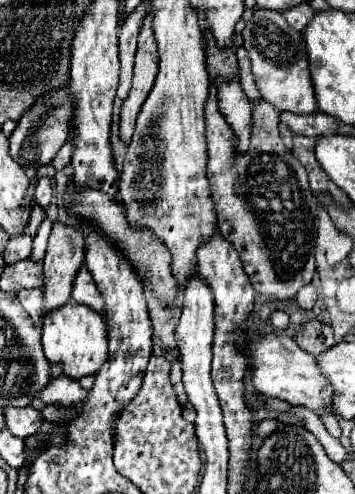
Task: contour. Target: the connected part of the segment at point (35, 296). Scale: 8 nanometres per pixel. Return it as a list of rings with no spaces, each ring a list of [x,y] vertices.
[[[31,288],[31,290],[21,290],[19,294],[21,306],[31,314],[31,318],[37,322],[37,328],[42,328],[41,318],[37,316],[37,308],[41,306],[41,288]]]

